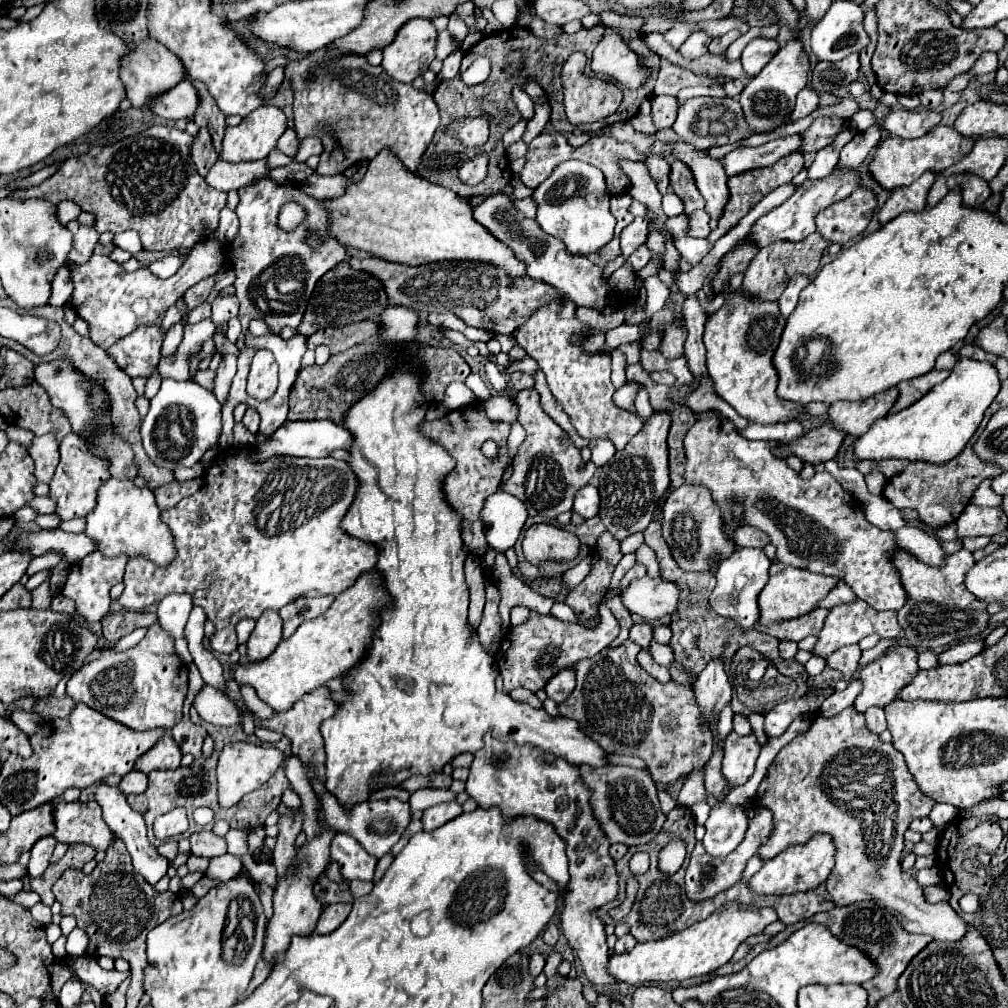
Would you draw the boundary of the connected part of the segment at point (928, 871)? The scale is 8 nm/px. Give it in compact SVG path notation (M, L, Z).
M922 868L922 870L918 870L916 880L920 886L926 888L926 886L934 886L936 882L940 882L940 874L936 868Z

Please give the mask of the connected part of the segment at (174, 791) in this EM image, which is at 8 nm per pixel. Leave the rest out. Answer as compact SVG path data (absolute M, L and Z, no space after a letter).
M202 724L208 734L214 738L214 754L210 758L200 758L200 760L194 760L188 768L180 766L176 770L158 770L158 772L150 772L148 774L148 790L144 794L130 794L128 796L128 804L134 812L142 814L146 824L148 824L148 840L154 844L154 846L160 846L162 840L158 840L156 836L152 836L152 822L156 816L160 814L166 814L170 810L174 810L176 806L184 806L188 810L188 814L192 814L192 810L196 806L208 806L214 810L214 818L216 820L226 820L232 828L246 828L246 830L254 830L252 826L252 818L248 818L248 812L242 810L240 806L242 804L236 804L228 810L224 810L220 804L218 804L218 794L216 794L216 762L218 762L218 756L220 756L220 750L232 742L232 740L248 740L248 736L244 734L244 730L240 726L234 726L234 728L218 728L218 726L210 726L210 724Z

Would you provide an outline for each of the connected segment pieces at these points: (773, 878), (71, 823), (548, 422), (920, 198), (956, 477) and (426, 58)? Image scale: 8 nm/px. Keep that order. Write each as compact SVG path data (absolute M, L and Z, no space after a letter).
M814 836L810 844L788 848L776 858L766 860L762 870L756 872L748 884L754 894L778 894L780 896L780 894L806 892L806 890L814 890L816 886L820 886L828 878L832 866L834 866L834 844L830 836Z
M56 800L52 804L52 816L56 824L56 840L64 844L90 844L96 850L108 850L114 834L102 820L102 810L92 802L70 802Z
M534 388L516 393L514 402L518 406L518 422L524 426L526 438L516 452L512 476L502 482L502 490L520 498L528 506L530 516L540 514L544 518L556 518L558 514L572 510L574 492L592 480L596 466L582 460L580 450L572 444L568 434L542 410L540 395Z
M926 172L912 186L894 190L890 194L890 198L886 200L886 204L878 210L880 224L890 222L892 218L896 218L898 214L904 214L904 212L922 212L926 206L926 194L928 194L930 186L934 184L934 178L936 178L934 172Z
M962 454L958 460L946 464L946 468L930 468L930 464L908 464L900 474L890 478L882 490L882 496L898 510L914 508L922 522L930 528L940 528L956 522L962 510L970 504L974 490L986 478L996 478L1002 468L994 462L984 462L976 454Z
M430 20L406 22L406 28L394 38L394 44L382 50L382 68L386 68L394 80L410 84L414 78L422 76L436 58L436 38L438 32Z

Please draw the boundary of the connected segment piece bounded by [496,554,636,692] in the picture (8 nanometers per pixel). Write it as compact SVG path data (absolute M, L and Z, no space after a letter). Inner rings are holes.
M626 554L618 564L616 570L612 574L612 582L606 590L606 596L602 600L602 622L600 626L588 630L580 624L572 624L572 622L562 622L558 618L554 618L552 614L538 614L538 612L530 612L528 620L524 624L512 626L508 630L508 634L504 636L498 652L496 652L496 662L498 662L498 670L504 678L504 692L510 692L518 686L528 688L530 692L538 692L546 686L546 682L554 676L554 672L564 670L564 668L574 668L576 662L586 660L596 656L598 652L602 652L616 636L618 636L618 620L614 618L614 614L610 612L610 608L606 606L608 598L618 596L620 592L620 580L626 574L626 570L630 570L636 564L634 554Z

